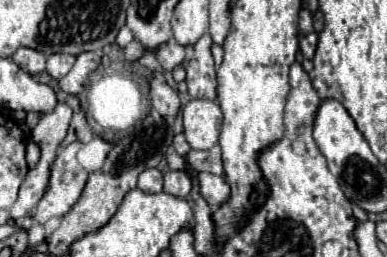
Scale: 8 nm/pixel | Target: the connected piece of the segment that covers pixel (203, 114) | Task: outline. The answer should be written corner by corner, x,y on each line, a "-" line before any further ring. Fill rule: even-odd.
190,100
184,110
184,136
192,150
210,150
218,144
222,110
216,100

